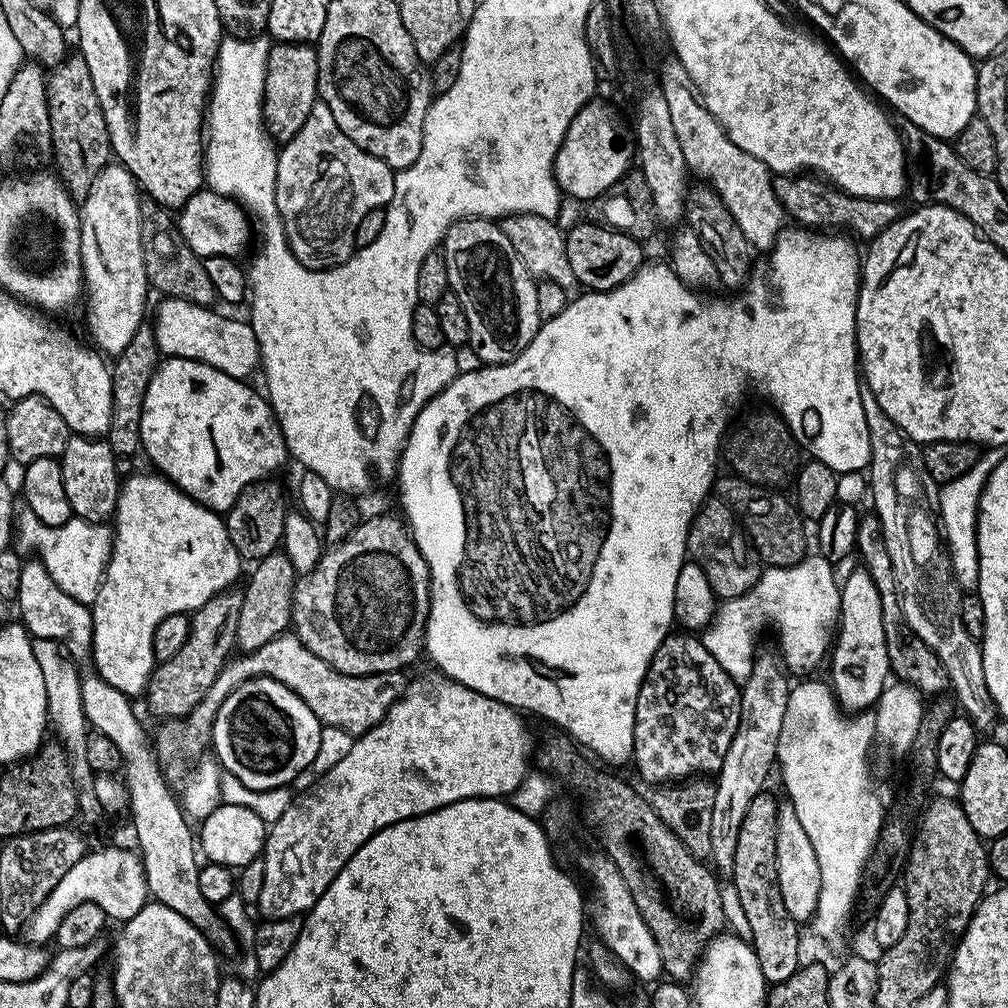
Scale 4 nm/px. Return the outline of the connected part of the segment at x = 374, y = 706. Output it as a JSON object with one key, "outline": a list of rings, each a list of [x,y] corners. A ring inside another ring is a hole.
{"outline":[[[285,634],[266,642],[266,646],[258,646],[258,650],[246,652],[229,659],[228,663],[218,674],[214,686],[196,706],[192,712],[188,713],[186,723],[188,723],[188,752],[192,756],[199,757],[203,748],[209,747],[212,739],[212,727],[214,718],[222,706],[222,702],[242,682],[253,680],[259,676],[274,678],[282,682],[314,714],[319,718],[321,725],[329,728],[344,728],[347,732],[359,734],[369,732],[394,706],[394,702],[404,695],[406,687],[405,673],[399,672],[379,672],[376,676],[347,676],[338,670],[334,670],[322,658],[310,654],[306,646],[294,634]]]}

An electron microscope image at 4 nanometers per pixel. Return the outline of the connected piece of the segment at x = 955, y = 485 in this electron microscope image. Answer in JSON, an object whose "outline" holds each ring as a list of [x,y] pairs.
{"outline":[[[996,450],[988,452],[977,459],[975,466],[966,470],[962,478],[954,478],[940,489],[940,527],[946,541],[948,557],[952,563],[952,572],[961,589],[975,590],[978,586],[978,538],[976,537],[976,516],[980,512],[980,495],[990,473],[1000,461],[1001,453]]]}

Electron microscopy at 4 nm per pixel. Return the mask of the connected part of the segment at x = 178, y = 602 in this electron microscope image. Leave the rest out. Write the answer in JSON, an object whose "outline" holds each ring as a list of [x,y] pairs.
{"outline":[[[133,474],[123,481],[116,503],[112,556],[100,582],[96,603],[91,605],[91,663],[96,663],[95,671],[103,680],[129,698],[136,698],[139,692],[141,695],[152,679],[152,669],[158,663],[154,654],[154,630],[158,630],[158,622],[170,618],[175,612],[191,614],[215,592],[225,592],[233,587],[242,565],[242,558],[238,550],[234,550],[234,542],[230,542],[228,525],[221,513],[211,512],[192,500],[171,480],[159,474],[151,475]]]}

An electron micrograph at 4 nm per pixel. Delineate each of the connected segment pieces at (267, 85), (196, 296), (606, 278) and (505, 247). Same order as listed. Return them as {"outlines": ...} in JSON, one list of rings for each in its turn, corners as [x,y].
{"outlines":[[[[276,42],[269,47],[264,79],[264,127],[276,142],[287,142],[306,126],[310,110],[318,103],[318,54],[311,43]]],[[[151,198],[141,199],[140,221],[142,222],[142,250],[144,251],[144,261],[148,271],[148,282],[153,289],[156,288],[161,293],[161,297],[173,296],[186,302],[194,302],[205,306],[212,306],[217,303],[214,286],[210,286],[210,278],[206,275],[203,259],[194,251],[193,245],[180,237],[180,229],[174,221],[174,216],[169,209],[163,208]]],[[[587,222],[576,224],[567,229],[566,258],[570,262],[570,270],[574,270],[577,285],[593,292],[608,292],[611,288],[619,288],[625,284],[639,268],[644,267],[646,257],[639,239],[617,228],[610,228],[603,222]]],[[[473,217],[456,220],[448,228],[447,234],[444,235],[442,241],[442,253],[447,266],[449,289],[461,302],[462,308],[466,311],[467,321],[470,322],[470,338],[468,339],[469,349],[472,348],[477,358],[480,359],[477,361],[480,361],[486,366],[495,366],[497,364],[505,364],[508,361],[512,361],[514,357],[517,357],[518,354],[530,344],[534,338],[534,334],[539,330],[542,321],[538,314],[538,294],[536,293],[537,281],[530,275],[530,273],[528,273],[526,266],[522,266],[522,258],[518,258],[517,252],[514,250],[508,235],[504,233],[503,227],[501,227],[499,223],[488,218]]]]}

